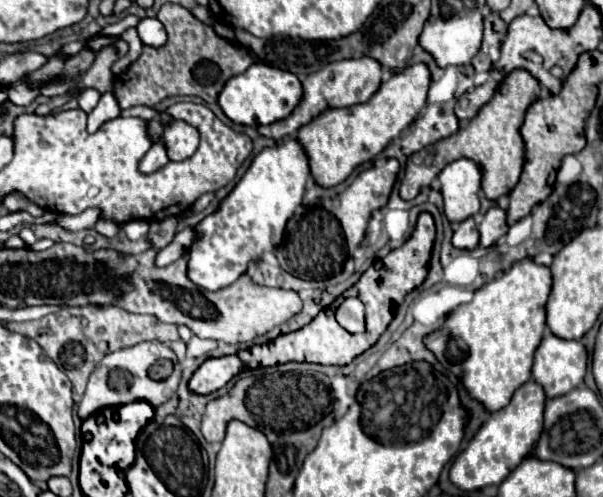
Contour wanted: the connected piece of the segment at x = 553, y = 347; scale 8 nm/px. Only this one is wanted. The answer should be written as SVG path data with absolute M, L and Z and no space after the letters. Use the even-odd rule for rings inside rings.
M545 332L543 342L539 344L535 352L535 362L533 362L533 380L539 382L545 388L547 398L563 396L577 388L587 372L587 348L579 340L565 340L559 338L551 332Z

